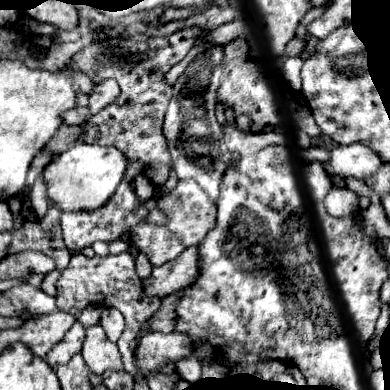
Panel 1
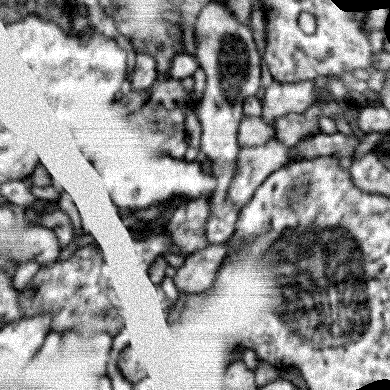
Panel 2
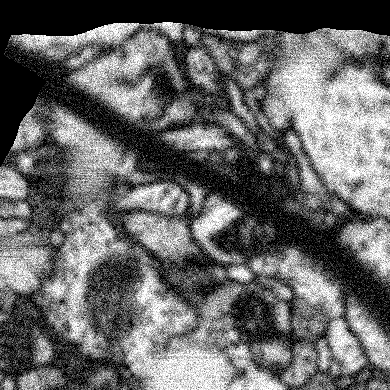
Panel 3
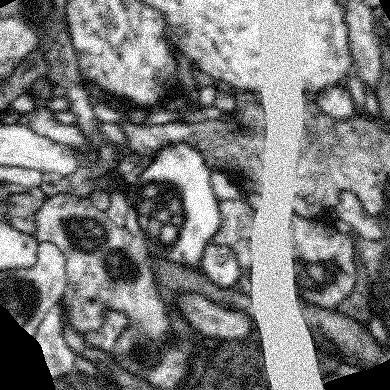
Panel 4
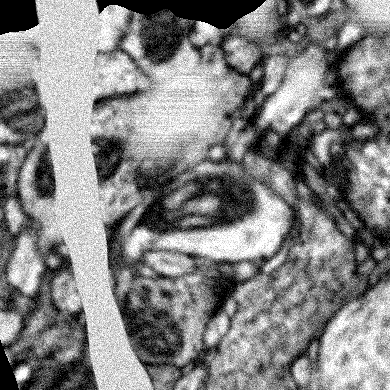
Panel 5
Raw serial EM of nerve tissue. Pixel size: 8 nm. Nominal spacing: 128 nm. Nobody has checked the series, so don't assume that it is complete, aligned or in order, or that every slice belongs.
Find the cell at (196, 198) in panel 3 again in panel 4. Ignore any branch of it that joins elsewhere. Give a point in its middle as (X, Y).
(313, 258)

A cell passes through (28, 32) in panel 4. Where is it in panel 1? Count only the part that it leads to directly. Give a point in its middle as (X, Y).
(25, 301)

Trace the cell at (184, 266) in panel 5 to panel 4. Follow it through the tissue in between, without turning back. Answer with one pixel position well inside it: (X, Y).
(219, 266)

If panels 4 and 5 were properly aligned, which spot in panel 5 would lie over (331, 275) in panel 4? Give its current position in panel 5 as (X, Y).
(159, 331)

